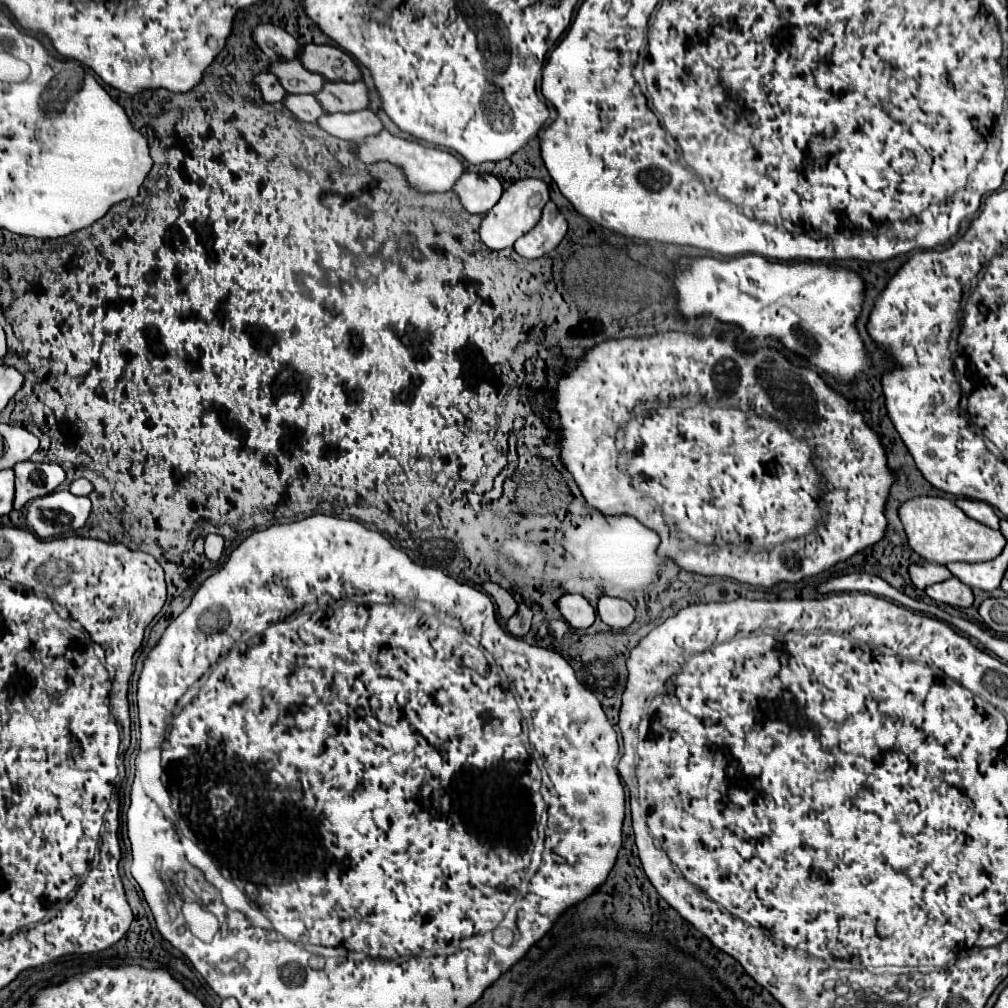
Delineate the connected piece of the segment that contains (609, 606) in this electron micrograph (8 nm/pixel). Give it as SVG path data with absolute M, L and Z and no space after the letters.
M602 595L598 599L598 615L600 619L610 625L612 629L626 629L634 623L636 619L636 611L634 607L626 601L626 599L620 599L620 597L608 597L608 595Z

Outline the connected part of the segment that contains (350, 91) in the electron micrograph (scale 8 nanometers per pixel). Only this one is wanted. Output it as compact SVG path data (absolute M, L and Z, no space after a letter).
M326 83L316 99L328 113L346 113L346 111L360 111L370 105L370 91L366 83Z

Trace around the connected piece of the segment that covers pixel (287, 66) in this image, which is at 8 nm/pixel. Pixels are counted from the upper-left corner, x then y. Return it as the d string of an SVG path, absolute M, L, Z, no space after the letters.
M284 61L284 63L272 63L270 73L278 75L282 87L288 93L312 93L322 87L326 79L322 75L314 75L314 71L306 71L300 61Z

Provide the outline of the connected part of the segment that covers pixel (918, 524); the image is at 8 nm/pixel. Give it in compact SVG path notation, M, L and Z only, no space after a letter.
M942 497L910 499L900 507L898 513L910 547L924 559L938 565L948 565L950 561L990 561L998 557L1006 545L1006 537L1002 537L1000 531L982 527L982 523L974 523L974 519L964 515L952 501Z

